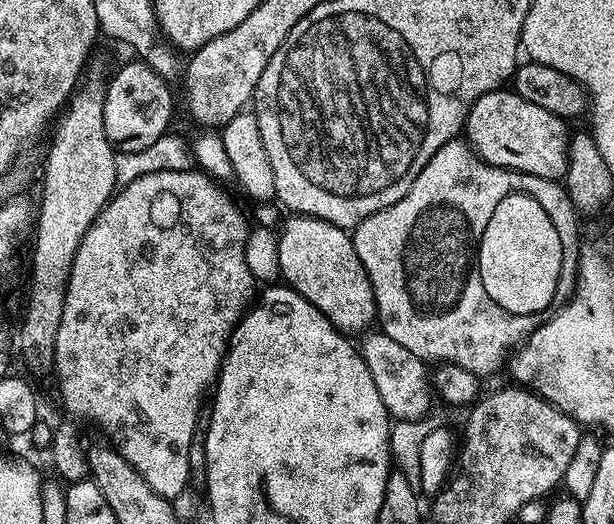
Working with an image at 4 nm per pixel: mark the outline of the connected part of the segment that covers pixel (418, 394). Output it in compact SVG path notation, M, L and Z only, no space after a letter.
M374 332L366 342L361 342L360 352L368 371L372 371L372 383L376 383L376 391L380 391L380 400L395 422L420 420L429 411L432 398L432 377L427 362L412 355L408 347L400 347L400 343L386 333Z

